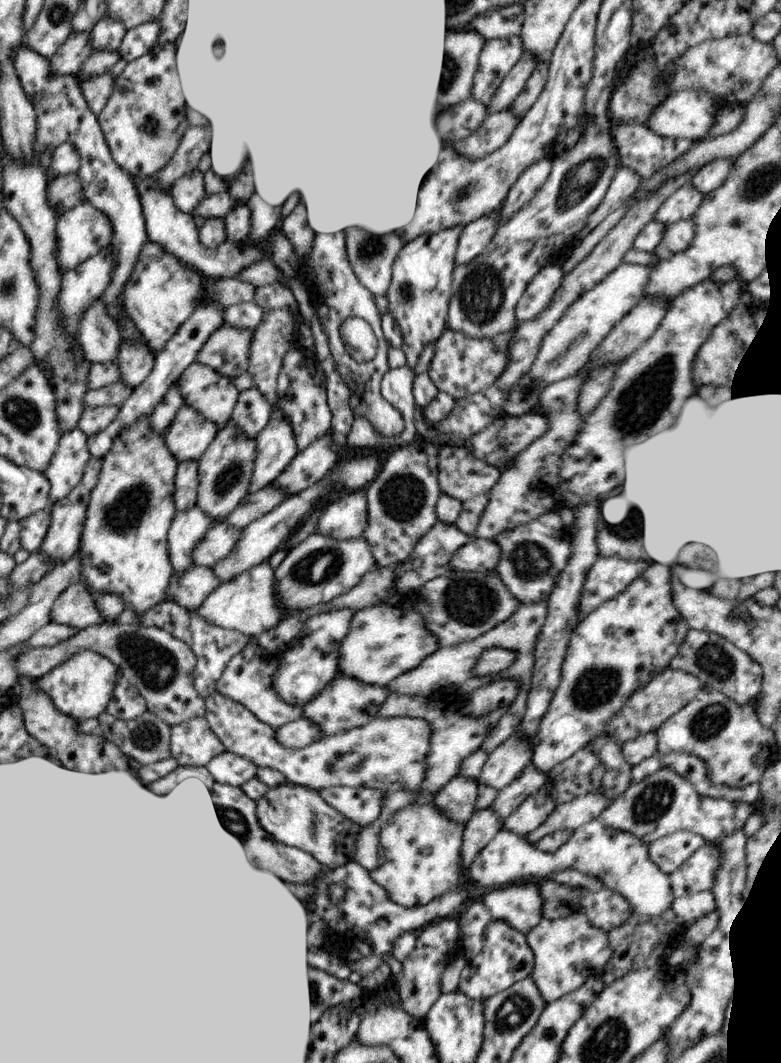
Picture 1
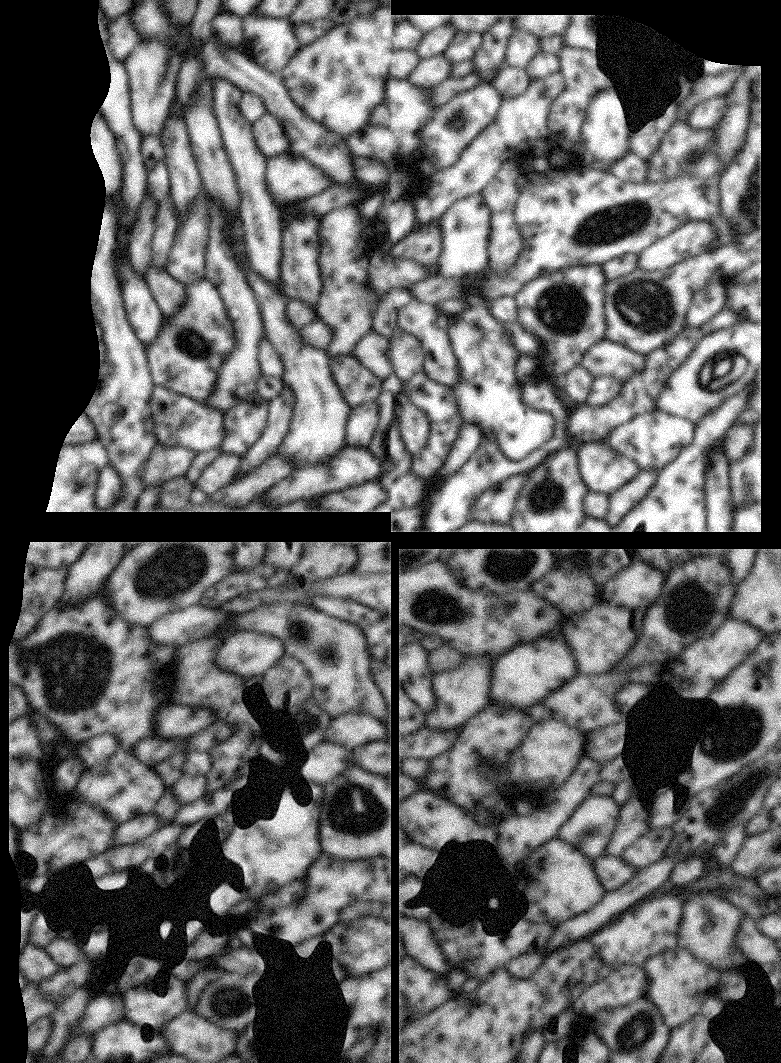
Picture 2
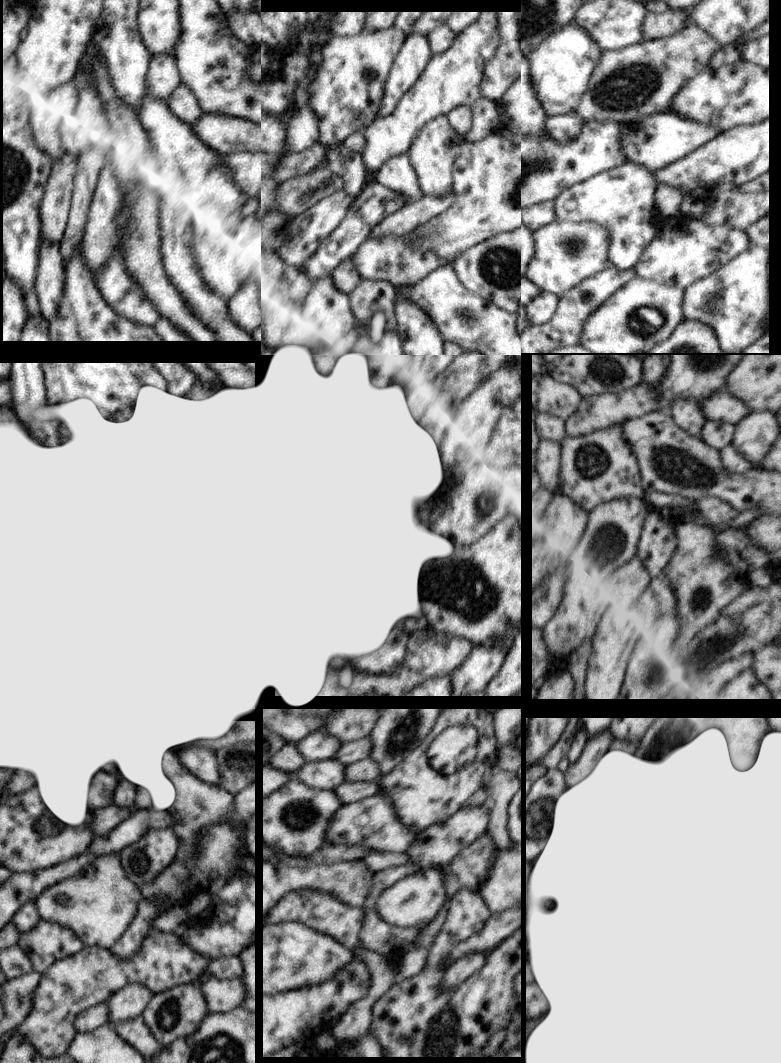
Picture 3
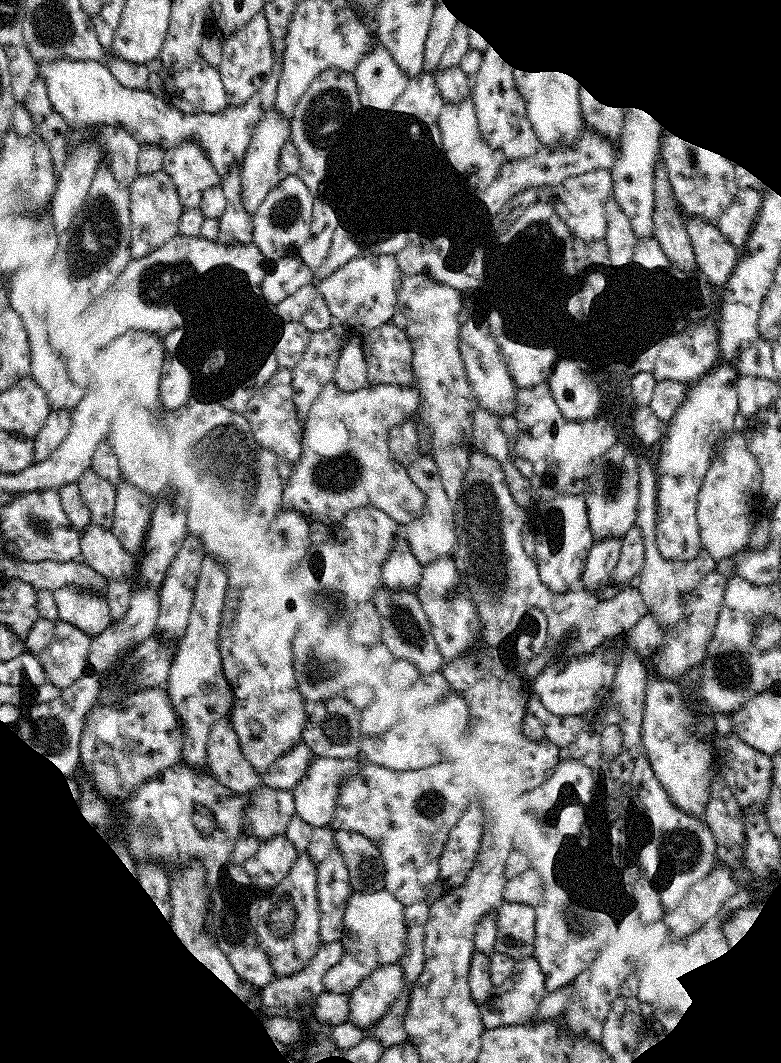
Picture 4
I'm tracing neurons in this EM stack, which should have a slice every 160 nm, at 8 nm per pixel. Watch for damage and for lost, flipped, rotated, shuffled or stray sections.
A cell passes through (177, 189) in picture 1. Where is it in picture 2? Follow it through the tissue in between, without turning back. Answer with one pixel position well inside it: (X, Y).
(376, 143)

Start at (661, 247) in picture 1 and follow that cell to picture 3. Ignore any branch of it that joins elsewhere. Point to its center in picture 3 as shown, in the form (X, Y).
(735, 301)

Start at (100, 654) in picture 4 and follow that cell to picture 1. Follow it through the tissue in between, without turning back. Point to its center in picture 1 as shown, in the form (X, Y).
(219, 541)

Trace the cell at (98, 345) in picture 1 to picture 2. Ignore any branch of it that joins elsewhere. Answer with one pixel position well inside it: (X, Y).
(262, 220)

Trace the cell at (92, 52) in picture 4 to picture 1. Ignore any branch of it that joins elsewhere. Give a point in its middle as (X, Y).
(498, 56)

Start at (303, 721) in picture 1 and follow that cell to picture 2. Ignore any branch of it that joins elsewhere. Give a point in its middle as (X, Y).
(427, 743)

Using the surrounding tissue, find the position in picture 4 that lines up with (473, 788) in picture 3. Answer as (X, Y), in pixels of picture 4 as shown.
(500, 597)

